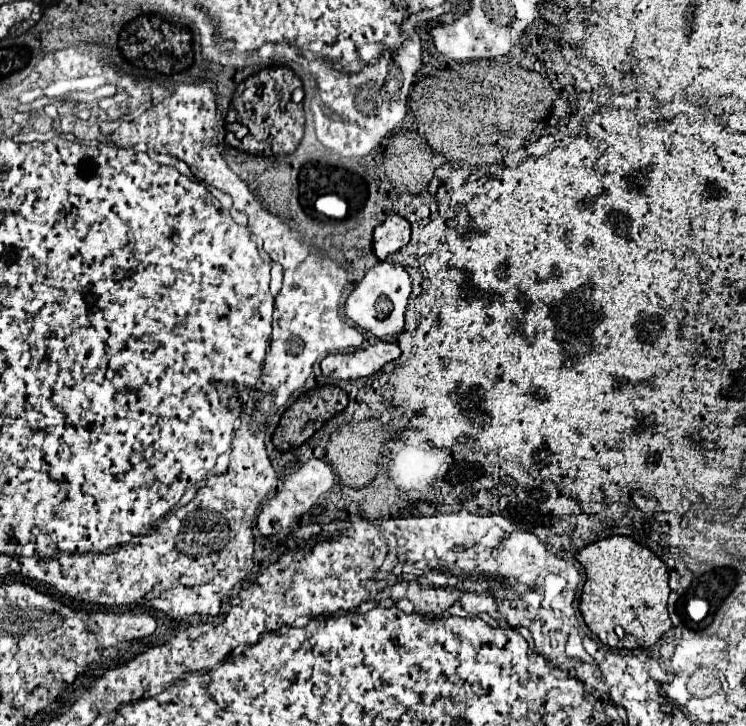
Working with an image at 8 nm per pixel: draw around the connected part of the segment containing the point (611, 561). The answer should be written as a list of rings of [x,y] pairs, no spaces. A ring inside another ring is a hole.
[[[609,537],[609,539],[601,539],[597,543],[587,545],[585,549],[581,549],[575,555],[577,561],[581,561],[581,565],[585,567],[585,587],[583,587],[583,595],[581,595],[581,613],[583,619],[587,623],[587,627],[609,647],[613,649],[641,649],[641,647],[651,647],[655,645],[661,635],[671,627],[671,619],[669,619],[669,611],[667,611],[667,597],[669,597],[669,569],[667,565],[645,545],[639,545],[633,537]],[[621,625],[625,629],[625,637],[617,639],[615,635],[615,627]]]

